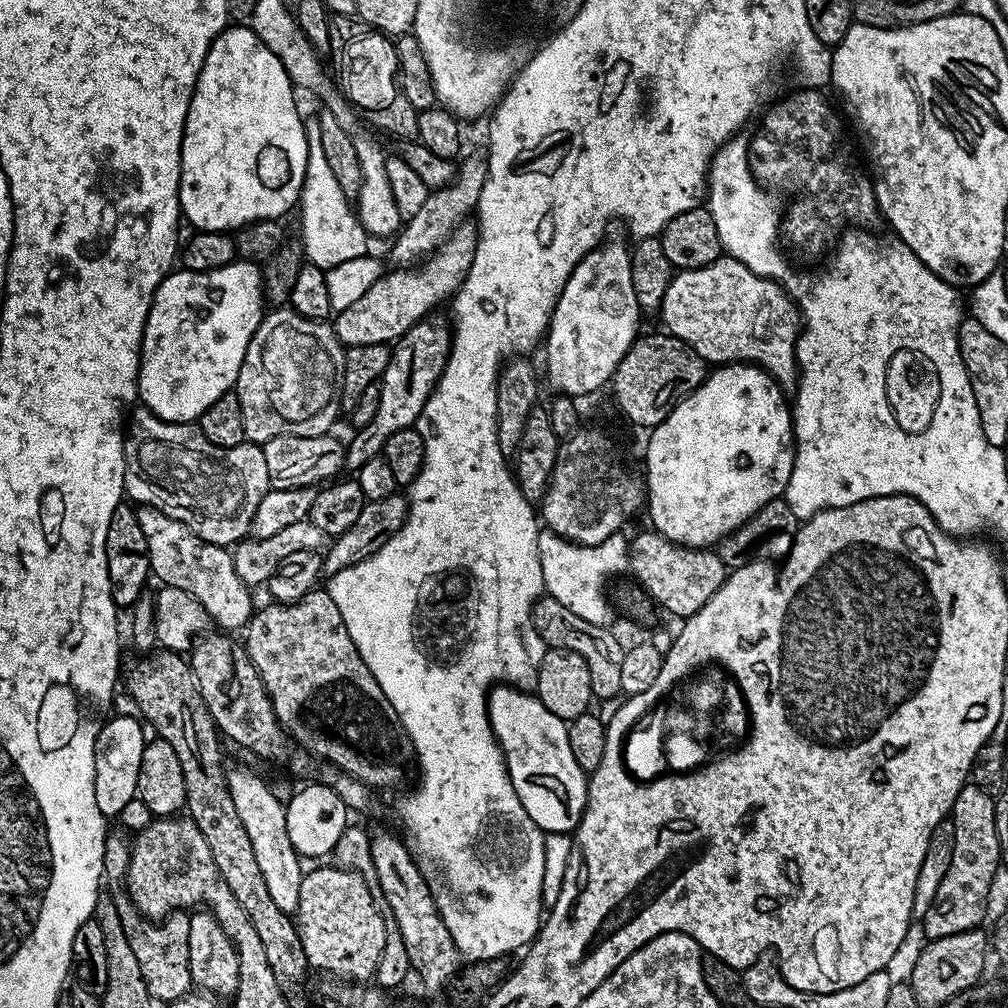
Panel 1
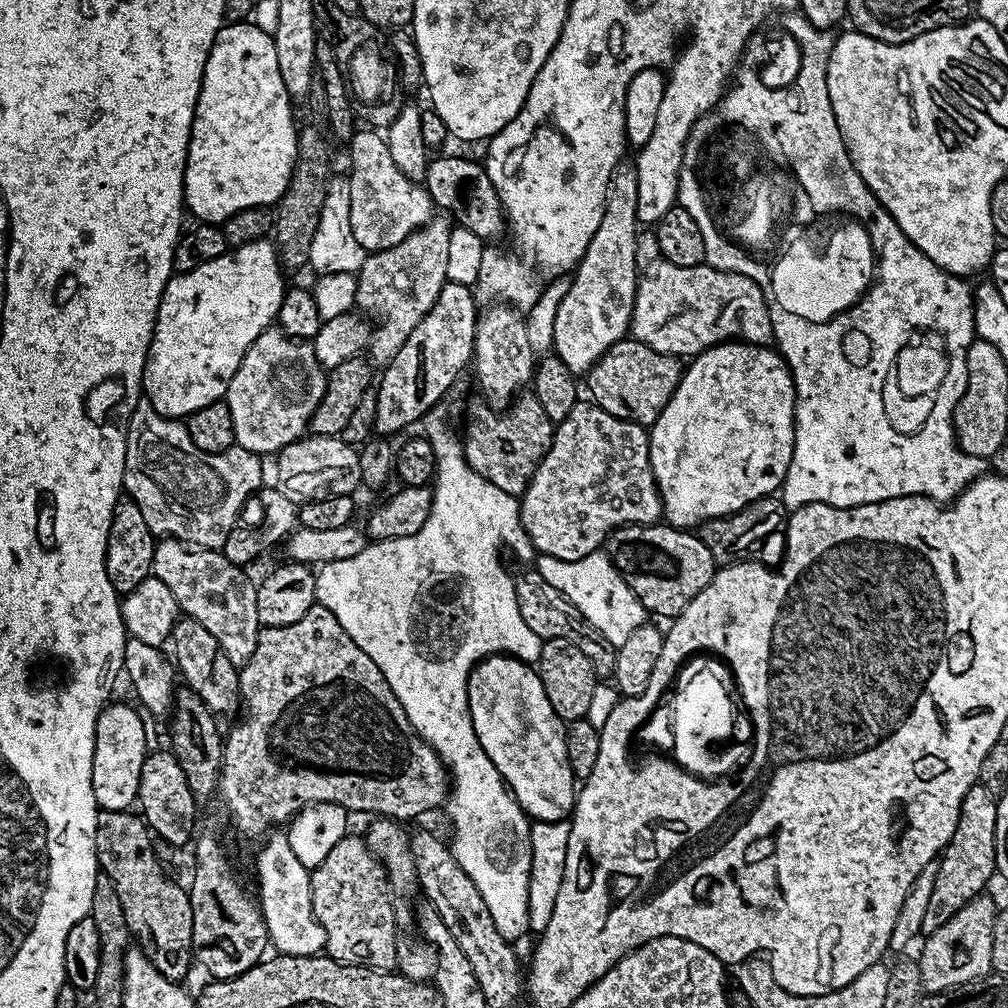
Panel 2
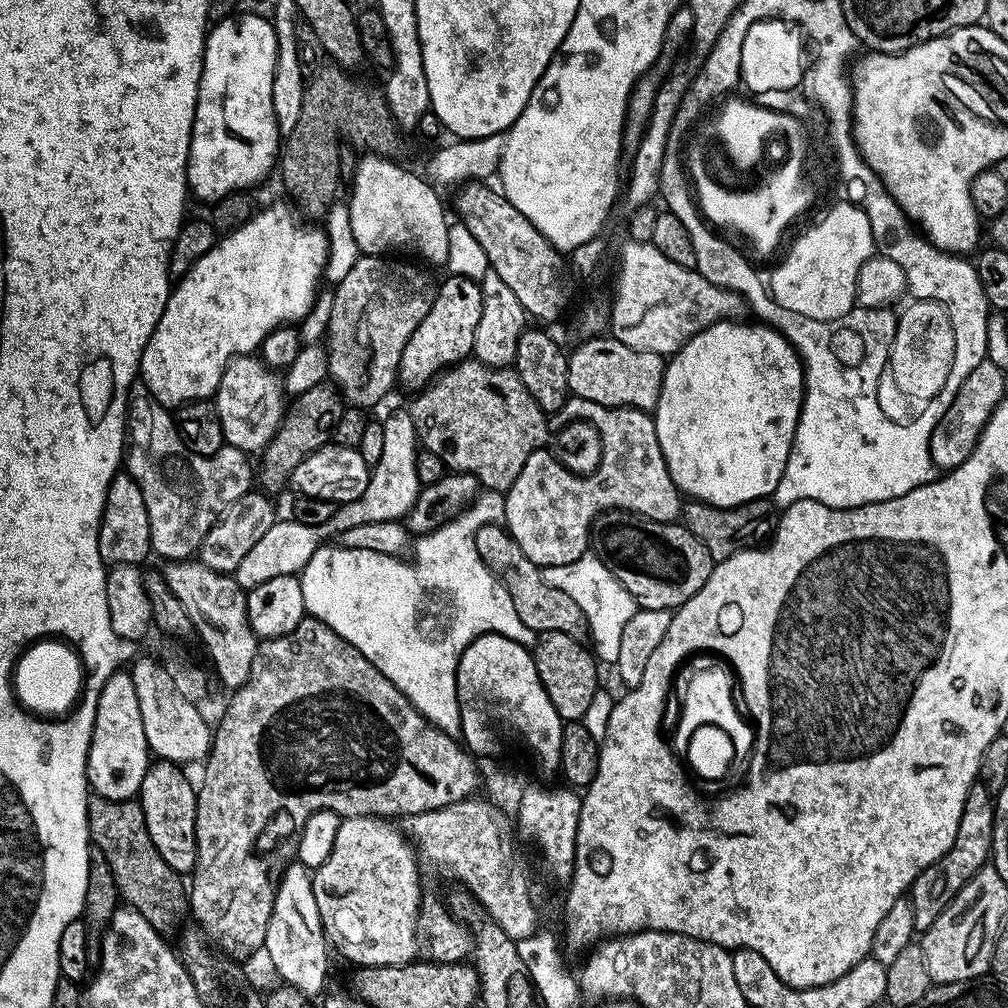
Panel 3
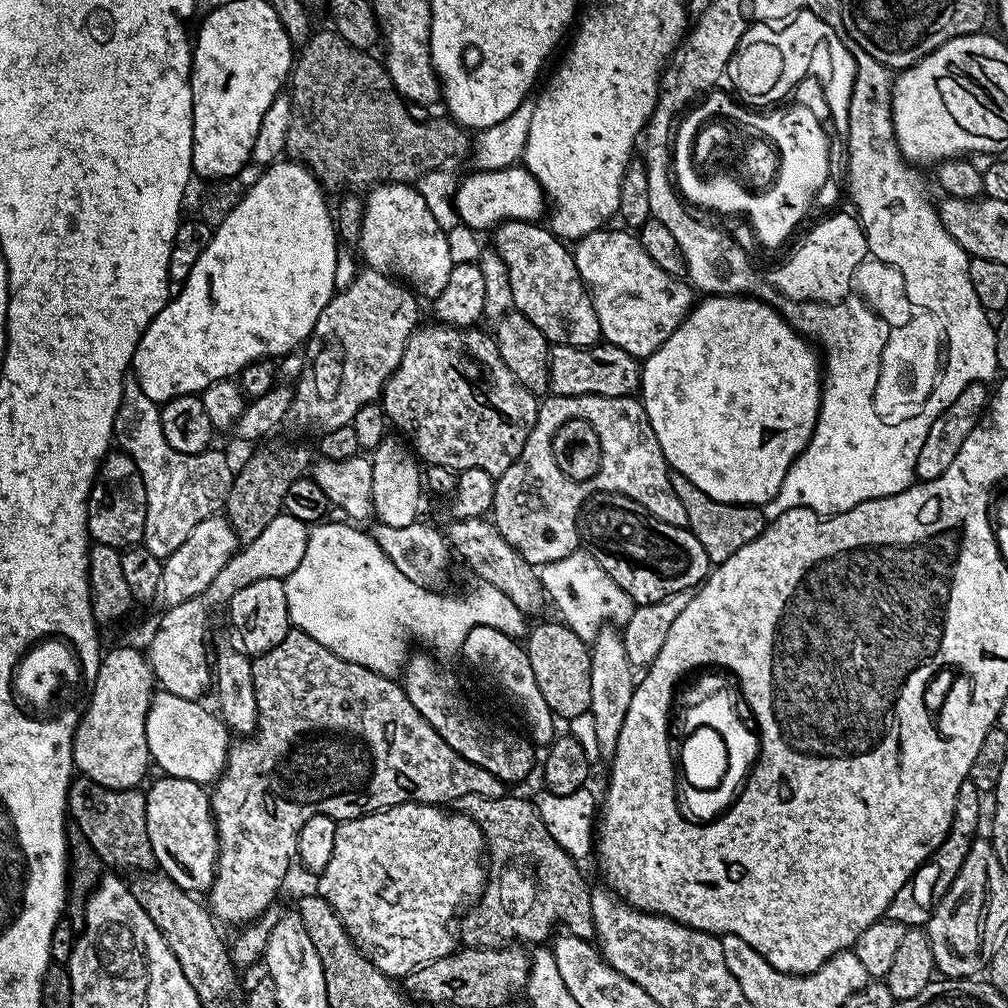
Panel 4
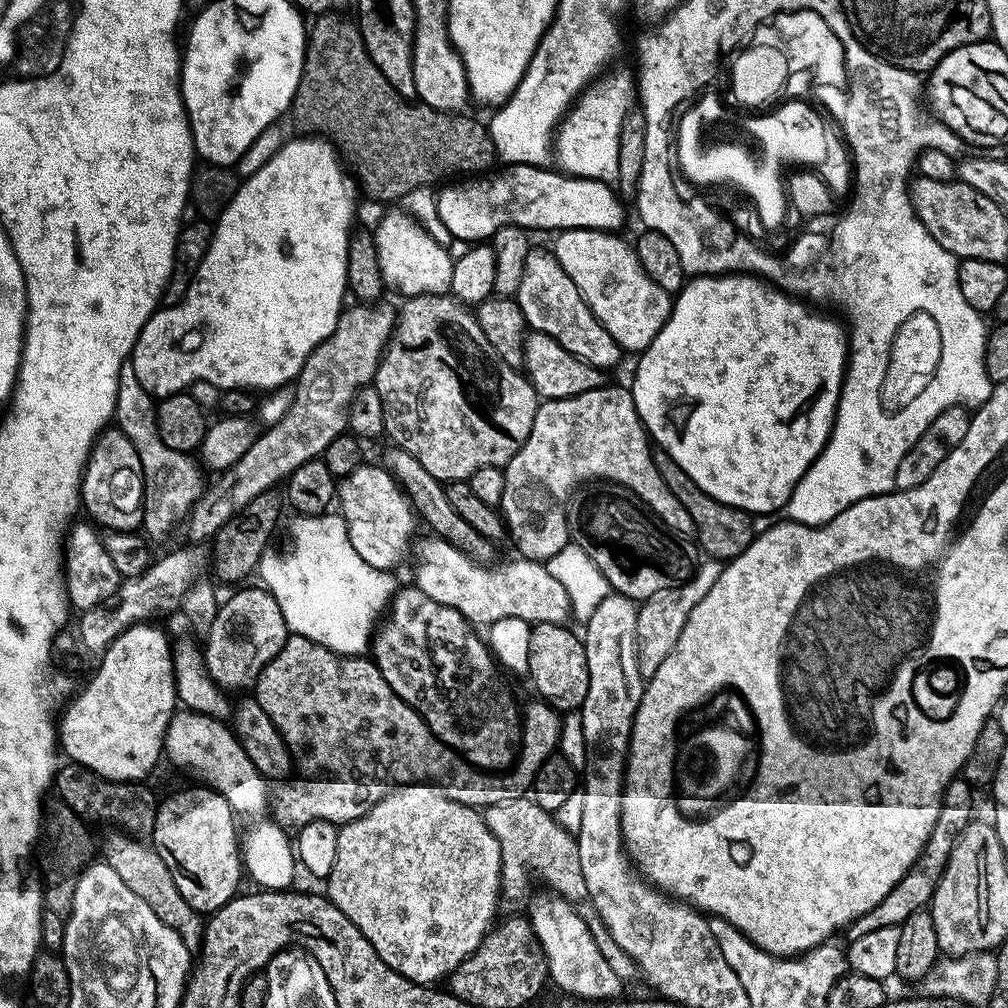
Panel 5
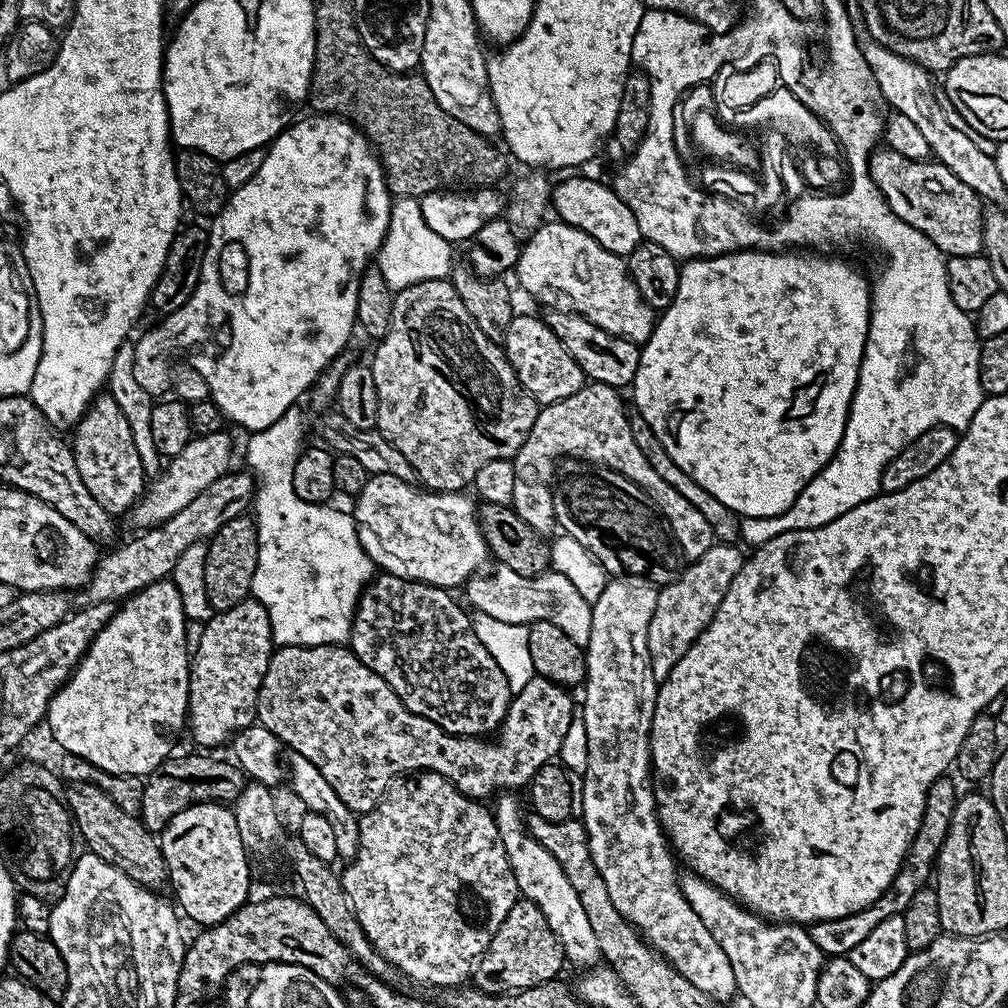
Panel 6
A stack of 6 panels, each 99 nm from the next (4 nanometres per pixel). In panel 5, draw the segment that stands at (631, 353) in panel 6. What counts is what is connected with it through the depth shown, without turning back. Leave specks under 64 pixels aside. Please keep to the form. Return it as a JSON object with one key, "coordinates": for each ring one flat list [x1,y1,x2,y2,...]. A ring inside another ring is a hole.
{"coordinates":[[536,246,529,247,522,270,522,282,518,282,514,299,522,310,525,325,531,331,554,338,554,342,558,342,566,350,570,350,570,354,586,361,590,366,609,370,622,357,620,343,600,325,598,318,582,298,578,286,570,282,570,274,562,270,551,251,543,252]]}

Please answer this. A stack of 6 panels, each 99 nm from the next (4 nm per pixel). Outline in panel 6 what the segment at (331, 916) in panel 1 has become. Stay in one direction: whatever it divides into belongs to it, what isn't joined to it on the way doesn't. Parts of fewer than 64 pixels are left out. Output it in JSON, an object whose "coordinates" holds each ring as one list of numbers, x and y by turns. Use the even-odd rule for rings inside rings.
{"coordinates":[[417,772,405,775,389,784,380,803,359,817,360,841,357,856,347,861,345,868,348,869,343,869,340,881,348,895,352,913,358,918,362,930,366,930,366,936,370,938,370,942,380,951,382,958,386,958,396,967,401,977,409,976,420,984,432,984,431,986,436,988,450,988,465,983,473,975,476,961,490,946,494,934,498,934,502,922,506,922,506,914,510,914,510,910,516,905,518,899,516,879,508,861,506,846,502,846,495,815,489,809,487,812,484,807,481,801,472,800,466,794,462,794,442,774]]}

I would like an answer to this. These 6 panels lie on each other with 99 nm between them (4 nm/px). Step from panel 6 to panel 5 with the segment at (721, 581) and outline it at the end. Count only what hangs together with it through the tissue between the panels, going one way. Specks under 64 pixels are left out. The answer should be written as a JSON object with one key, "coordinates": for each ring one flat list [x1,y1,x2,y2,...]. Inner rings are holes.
{"coordinates":[[704,558,697,563,696,572,686,582,674,586,670,590,658,590,648,600,637,607,636,645,638,646,638,670,645,681,654,678,658,666,666,662,666,654,674,650,674,642,678,642,678,634,682,634,682,626,686,626,686,618,690,618,690,610,706,598,706,594,714,587,714,582,722,574,724,564,719,560]]}

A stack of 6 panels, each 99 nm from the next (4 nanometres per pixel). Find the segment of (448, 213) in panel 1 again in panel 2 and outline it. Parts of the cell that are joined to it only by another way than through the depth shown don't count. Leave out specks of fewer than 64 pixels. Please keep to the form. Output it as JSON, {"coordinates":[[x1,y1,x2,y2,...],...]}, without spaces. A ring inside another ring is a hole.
{"coordinates":[[433,215,397,245,380,252,368,252,360,271,355,273,355,307,365,317,377,320,370,332,370,353,372,352,373,356,371,359,377,365,389,364,394,354,402,350,402,342,410,338,410,330,414,330,414,326,422,322,430,306,434,306,438,294,442,294,442,286,449,283,448,263,452,260,452,228,454,229,453,221,447,215]]}

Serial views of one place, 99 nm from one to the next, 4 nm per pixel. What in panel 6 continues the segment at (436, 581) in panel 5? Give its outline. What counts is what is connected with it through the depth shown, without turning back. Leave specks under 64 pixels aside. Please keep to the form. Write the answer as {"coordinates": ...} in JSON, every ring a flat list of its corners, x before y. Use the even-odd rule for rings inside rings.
{"coordinates":[[500,566,497,572,489,576,477,574,468,581,466,591,468,600,476,607,475,611,482,616,498,618,498,622,511,624,532,624,535,620,554,622,578,646,587,649,590,642,590,622,592,606,589,600,578,594,574,582,566,578,566,574,558,574,554,570,543,572,540,576,523,576,514,574,514,570]]}

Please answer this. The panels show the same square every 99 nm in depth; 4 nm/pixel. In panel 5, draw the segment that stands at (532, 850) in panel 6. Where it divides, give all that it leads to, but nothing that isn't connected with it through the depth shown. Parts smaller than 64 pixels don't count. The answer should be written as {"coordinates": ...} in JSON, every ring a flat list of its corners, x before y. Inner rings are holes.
{"coordinates":[[557,894,540,896,526,911,534,934,548,959,548,975,551,983,561,988,561,993,585,1002,617,999,621,995,622,981,610,970,609,963,602,958,588,924,577,911,577,906]]}

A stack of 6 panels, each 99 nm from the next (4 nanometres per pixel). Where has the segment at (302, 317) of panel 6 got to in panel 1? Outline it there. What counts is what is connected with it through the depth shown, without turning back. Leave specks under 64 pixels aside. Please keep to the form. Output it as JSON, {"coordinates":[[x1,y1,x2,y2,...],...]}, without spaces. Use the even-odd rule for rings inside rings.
{"coordinates":[[237,258,225,268,209,272,169,272,154,294,140,343,140,373,136,387,139,403,166,422,191,424,199,421,201,414,210,410,222,394,235,389,252,335,265,315,262,268,251,260]]}

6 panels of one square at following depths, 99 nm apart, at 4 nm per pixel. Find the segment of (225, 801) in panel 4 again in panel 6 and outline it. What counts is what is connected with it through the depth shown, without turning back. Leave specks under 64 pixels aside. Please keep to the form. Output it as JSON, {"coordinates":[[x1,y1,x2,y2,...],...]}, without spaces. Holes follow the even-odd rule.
{"coordinates":[[290,644,280,646,275,649,268,663,266,674,262,678,262,686,258,690,258,702,256,703,256,720,267,728,275,731,285,745,291,746,298,754,302,754,306,758,310,758,310,762,314,762,314,766,318,766,318,770,322,770,322,778,326,778,326,782,330,782,330,786,334,786,334,794,338,794,338,798,342,798,342,802,346,802,346,806,351,812,363,814,375,808,380,803,388,785,393,783,397,778,403,777,405,774,415,774,417,772,437,772,445,776,457,790,462,794,466,794,472,800,481,802,487,801,487,796,491,797,497,790,516,790,512,788,527,789,532,783,534,774,538,774,538,770,542,770,542,766,553,763,557,759,556,755,560,752,560,747,564,744,564,739,568,736,568,731,572,728,572,696,567,687,562,684,556,684,553,680,547,680,541,676,533,675,530,682,526,682,526,686,521,692,515,693,508,707,506,718,501,722,498,731,495,733,494,739,485,738,483,736,452,736,448,732,443,732,434,722,430,722,430,718,422,718,415,716,407,706,398,698,398,694,394,694,394,690,390,690,390,686,378,674,374,674,374,670,370,670,370,666,366,666,352,652,351,647,341,646,338,644,319,644,318,646,306,646,305,644]]}

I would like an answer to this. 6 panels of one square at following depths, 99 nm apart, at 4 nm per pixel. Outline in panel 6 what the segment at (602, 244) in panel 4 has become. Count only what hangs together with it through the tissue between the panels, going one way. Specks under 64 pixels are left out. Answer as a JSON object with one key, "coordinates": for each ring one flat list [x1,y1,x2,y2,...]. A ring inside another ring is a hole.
{"coordinates":[[545,222,534,235,527,237,526,243,520,250,520,284,528,292,544,292,547,288,557,288,562,295,568,296,573,309,585,316,594,326,606,330,623,340,629,340,643,346,650,334,656,328,657,313,638,294,638,286,634,286,632,276,628,273,628,266,623,256,615,256,610,250,604,249,590,236,580,229,563,222]]}

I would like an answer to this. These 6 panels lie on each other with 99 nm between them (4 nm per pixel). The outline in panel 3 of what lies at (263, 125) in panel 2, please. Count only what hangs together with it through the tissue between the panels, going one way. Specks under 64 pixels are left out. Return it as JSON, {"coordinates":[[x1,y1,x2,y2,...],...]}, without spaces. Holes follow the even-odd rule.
{"coordinates":[[244,12,217,20,204,42,204,65,188,151,188,186,197,201,215,202,231,192,255,189,255,184,275,169,282,137,274,118,274,66,278,58,276,28,267,15]]}

